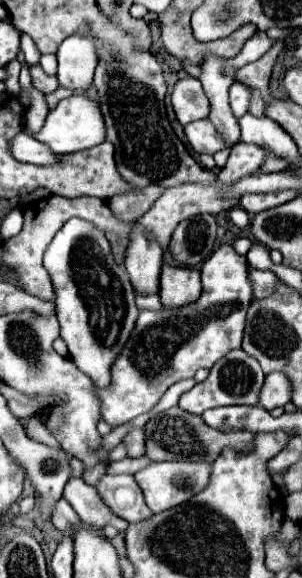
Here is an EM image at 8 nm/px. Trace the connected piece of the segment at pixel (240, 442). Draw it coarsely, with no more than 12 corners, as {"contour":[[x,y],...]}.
{"contour":[[180,407],[146,427],[150,461],[214,463],[250,449],[248,431],[222,433]]}

